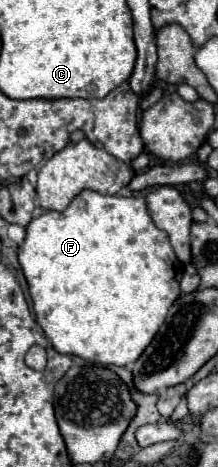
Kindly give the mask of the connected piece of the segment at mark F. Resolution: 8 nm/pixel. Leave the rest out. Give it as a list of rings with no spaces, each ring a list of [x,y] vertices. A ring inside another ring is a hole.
[[[83,190],[65,212],[43,212],[41,216],[33,218],[27,226],[25,242],[19,246],[19,264],[27,278],[28,292],[33,300],[33,310],[35,310],[37,322],[43,328],[45,336],[51,340],[53,348],[59,354],[79,356],[79,358],[95,362],[95,364],[113,364],[113,366],[133,364],[143,354],[143,350],[149,346],[151,338],[155,336],[159,326],[165,322],[167,310],[179,298],[179,278],[183,272],[183,266],[179,264],[179,260],[169,244],[169,236],[163,230],[159,230],[155,226],[155,222],[151,220],[151,216],[147,212],[147,202],[143,196],[129,196],[129,198],[103,196],[93,190]]]

